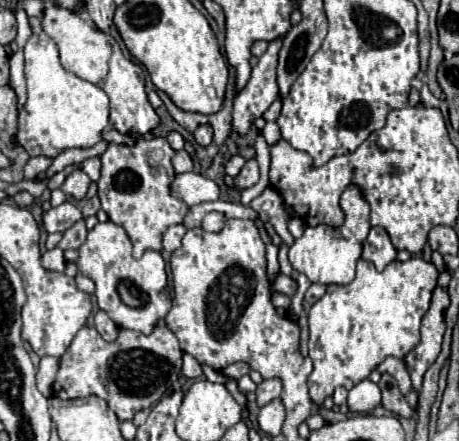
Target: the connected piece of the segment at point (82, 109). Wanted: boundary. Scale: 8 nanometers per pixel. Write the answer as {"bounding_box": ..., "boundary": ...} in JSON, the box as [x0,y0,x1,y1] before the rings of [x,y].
{"bounding_box":[16,18,110,158],"boundary":[[[30,18],[30,26],[32,26],[32,36],[24,46],[24,58],[26,58],[24,74],[26,74],[26,82],[28,82],[28,102],[20,110],[20,116],[18,116],[18,132],[16,132],[18,144],[30,156],[48,156],[48,158],[56,158],[66,148],[90,148],[90,146],[94,146],[96,142],[102,140],[102,132],[108,126],[110,104],[108,104],[106,92],[100,90],[98,86],[86,82],[86,80],[80,80],[76,74],[66,72],[60,66],[58,48],[54,44],[54,40],[42,30],[40,18]]]}

